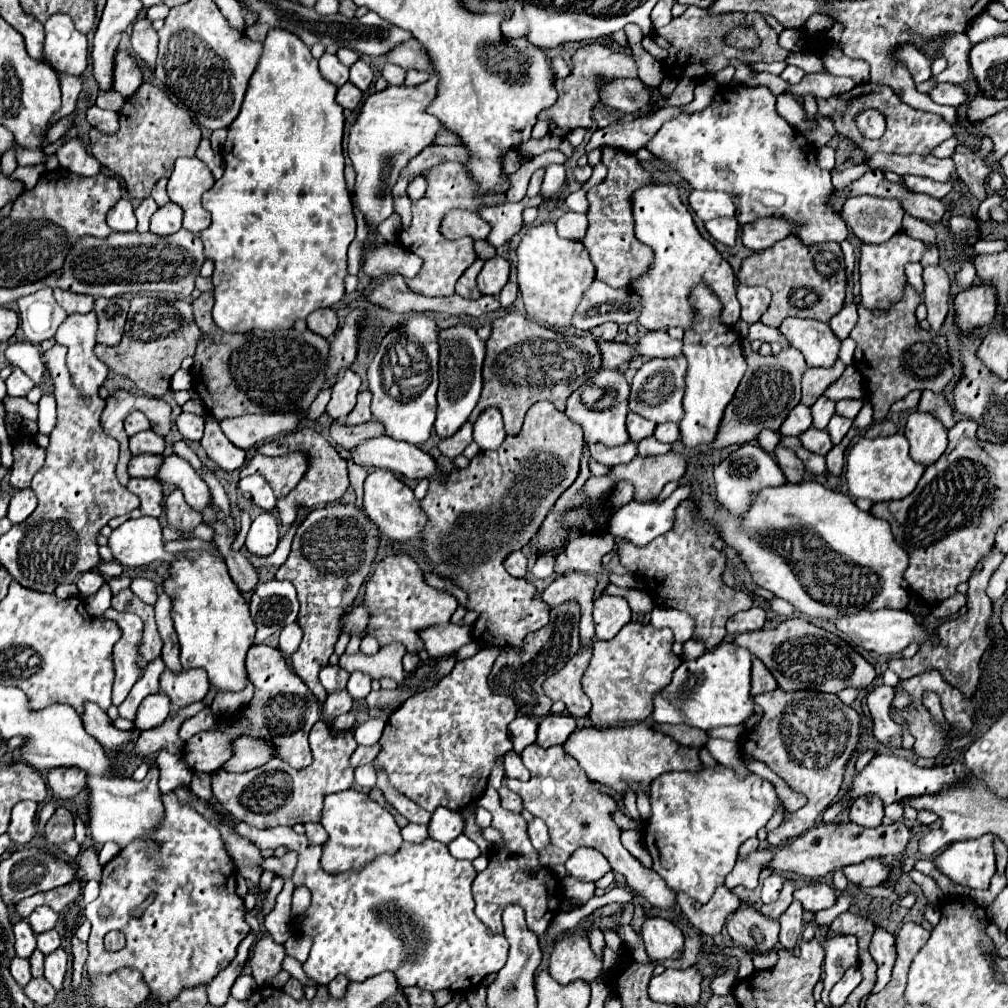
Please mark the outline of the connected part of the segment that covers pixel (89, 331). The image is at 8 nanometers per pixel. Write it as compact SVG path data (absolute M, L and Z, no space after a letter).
M89 312L89 314L69 314L67 320L59 326L59 330L55 334L55 342L61 346L67 346L67 368L71 372L73 386L77 388L77 392L83 398L97 396L99 388L103 386L103 382L109 374L109 366L103 364L95 356L95 330L97 330L97 318L95 318L95 312Z

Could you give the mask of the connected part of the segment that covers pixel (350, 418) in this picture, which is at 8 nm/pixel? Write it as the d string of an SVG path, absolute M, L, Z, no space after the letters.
M365 390L365 392L361 392L361 394L359 394L355 410L347 414L347 418L345 418L345 422L343 422L343 424L353 426L353 424L369 422L369 420L373 420L373 414L371 414L371 392L369 392L369 390Z

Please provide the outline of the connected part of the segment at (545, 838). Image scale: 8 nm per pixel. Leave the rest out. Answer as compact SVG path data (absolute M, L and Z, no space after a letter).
M533 818L533 822L529 822L529 838L537 850L547 848L549 846L549 832L547 832L545 822L541 822L539 818Z

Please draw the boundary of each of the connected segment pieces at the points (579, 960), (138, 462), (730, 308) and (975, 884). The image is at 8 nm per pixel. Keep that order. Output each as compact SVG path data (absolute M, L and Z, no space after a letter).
M563 936L555 940L551 952L549 974L561 982L569 984L573 980L593 980L591 972L601 972L603 962L593 954L589 940L585 936Z
M155 454L133 456L129 462L129 474L133 478L155 478L157 470L161 470L161 460L163 456L155 456Z
M669 184L643 186L641 190L637 190L633 194L633 216L635 216L635 236L643 244L651 246L655 252L655 260L653 260L653 266L649 268L649 272L643 278L631 282L631 290L641 294L641 298L643 298L643 312L639 316L639 324L651 332L653 330L667 330L671 326L681 326L687 330L695 322L695 310L689 304L689 294L691 294L693 286L705 284L709 290L713 290L713 294L717 294L717 298L723 304L723 310L719 316L721 324L733 326L739 320L739 302L735 298L735 290L737 290L735 288L735 274L733 274L731 266L727 264L727 260L723 260L723 256L715 250L715 246L699 234L699 230L691 218L691 212L679 200L677 188L669 186Z
M985 834L977 840L955 842L947 846L941 854L937 854L933 858L933 864L955 884L985 890L991 876L995 874L993 840L993 834Z

